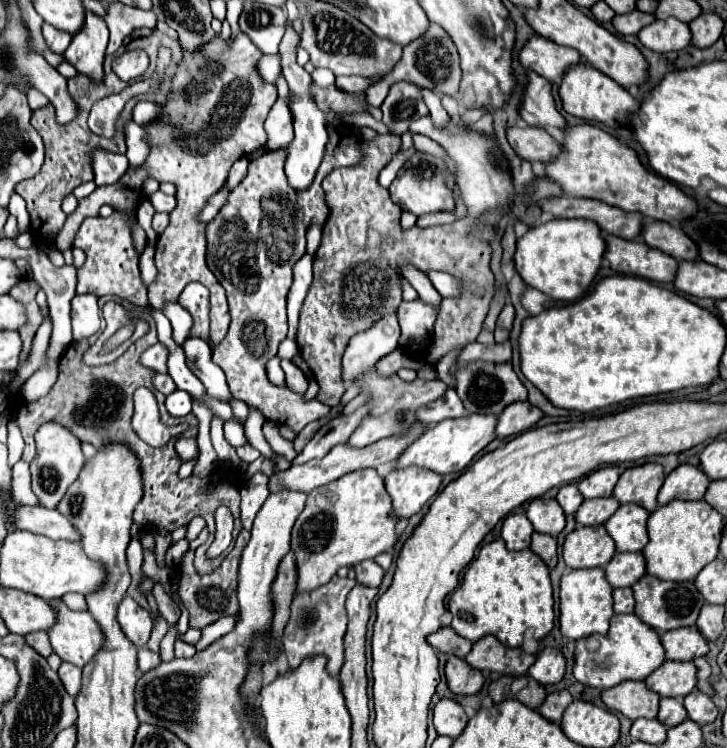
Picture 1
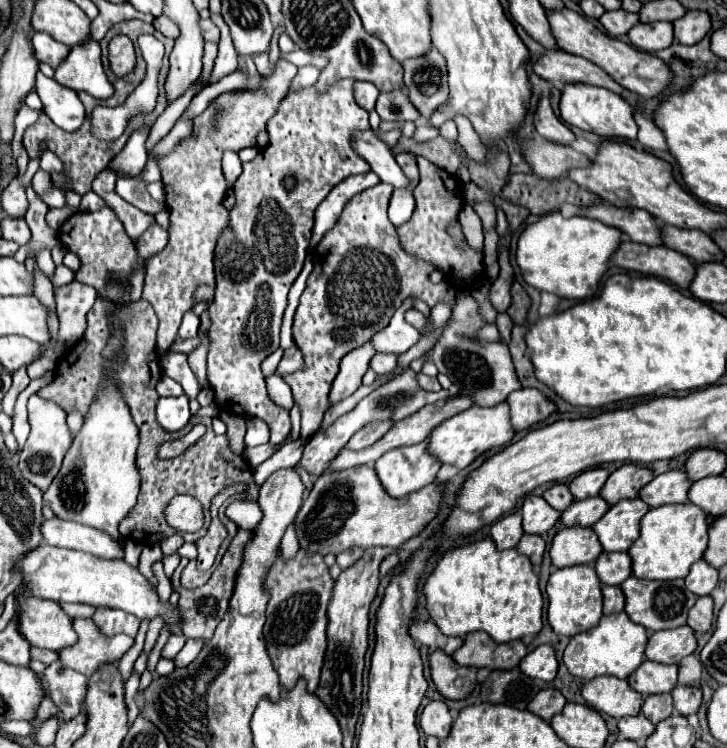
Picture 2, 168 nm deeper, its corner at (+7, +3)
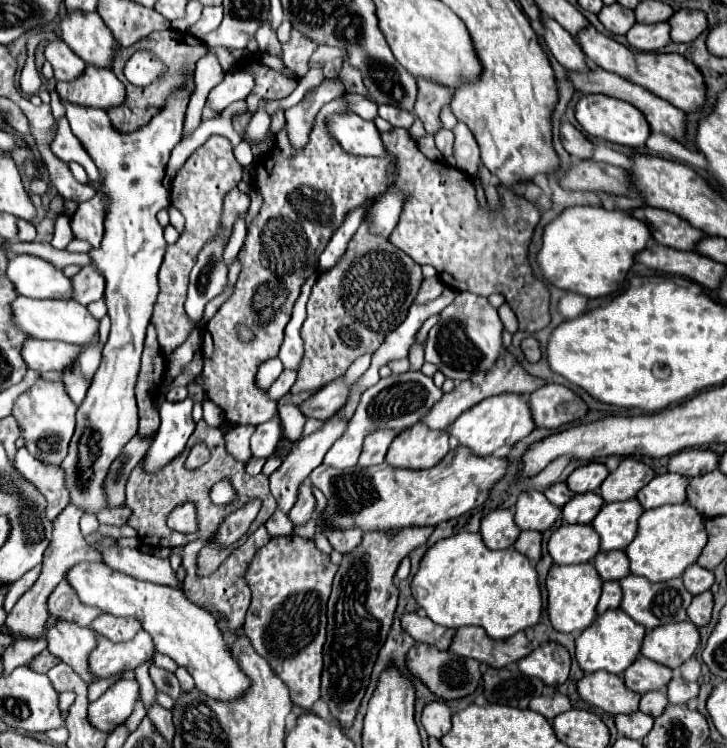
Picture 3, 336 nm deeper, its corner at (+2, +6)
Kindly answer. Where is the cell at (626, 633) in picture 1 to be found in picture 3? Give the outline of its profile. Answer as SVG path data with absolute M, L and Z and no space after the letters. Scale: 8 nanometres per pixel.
M613 609L603 615L597 615L597 619L585 631L581 631L581 635L575 639L575 659L585 673L605 669L607 673L621 675L639 657L643 637L643 625L635 623L623 609Z

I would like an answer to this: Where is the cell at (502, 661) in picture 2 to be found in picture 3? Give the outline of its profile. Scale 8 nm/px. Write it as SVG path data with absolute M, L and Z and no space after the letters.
M461 627L457 629L449 651L461 657L477 659L481 663L487 663L499 669L499 667L505 667L507 663L527 657L533 651L533 647L523 631L515 633L509 639L495 641L495 639L489 639L485 631L479 627Z

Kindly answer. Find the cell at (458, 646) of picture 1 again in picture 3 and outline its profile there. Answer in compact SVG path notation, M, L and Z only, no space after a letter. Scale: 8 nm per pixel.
M405 613L401 617L401 623L403 623L403 631L409 633L415 641L435 645L441 651L449 649L451 639L455 635L455 629L441 627L441 625L433 623L429 617L419 617L417 613Z

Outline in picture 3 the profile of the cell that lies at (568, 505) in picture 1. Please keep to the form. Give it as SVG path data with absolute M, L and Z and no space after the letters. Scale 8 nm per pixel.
M553 483L553 485L545 491L545 497L547 497L553 505L563 507L563 505L569 501L571 491L569 491L569 487L567 487L565 483Z

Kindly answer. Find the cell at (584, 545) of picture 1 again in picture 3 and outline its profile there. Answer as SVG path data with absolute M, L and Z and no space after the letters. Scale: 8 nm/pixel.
M561 525L547 543L555 563L587 563L599 551L599 535L591 525Z

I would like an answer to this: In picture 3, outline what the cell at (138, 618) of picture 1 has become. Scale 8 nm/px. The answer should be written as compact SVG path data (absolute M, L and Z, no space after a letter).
M103 613L93 621L91 629L113 643L121 643L121 641L133 639L135 633L141 629L141 623L137 623L137 619L133 617L115 617L115 615Z

